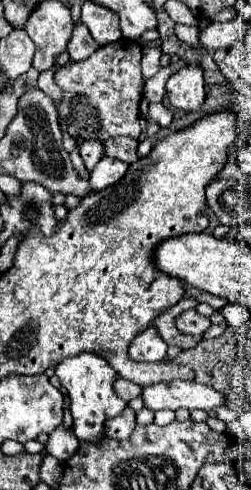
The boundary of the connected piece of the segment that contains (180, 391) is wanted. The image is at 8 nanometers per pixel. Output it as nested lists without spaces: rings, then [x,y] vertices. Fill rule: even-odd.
[[[173,381],[173,383],[157,383],[143,389],[145,407],[151,411],[159,409],[217,409],[225,405],[225,395],[215,391],[209,385],[201,385],[195,381]]]

